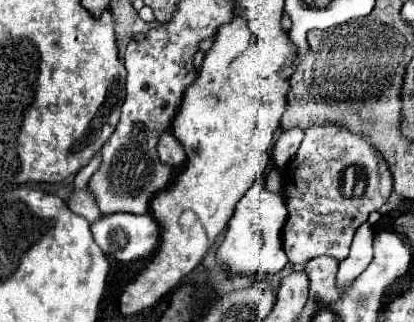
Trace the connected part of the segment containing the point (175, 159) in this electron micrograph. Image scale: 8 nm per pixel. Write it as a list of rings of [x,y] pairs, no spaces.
[[[164,132],[160,142],[158,142],[158,156],[162,162],[178,168],[186,162],[186,152],[184,152],[184,146],[172,138],[172,132]]]

